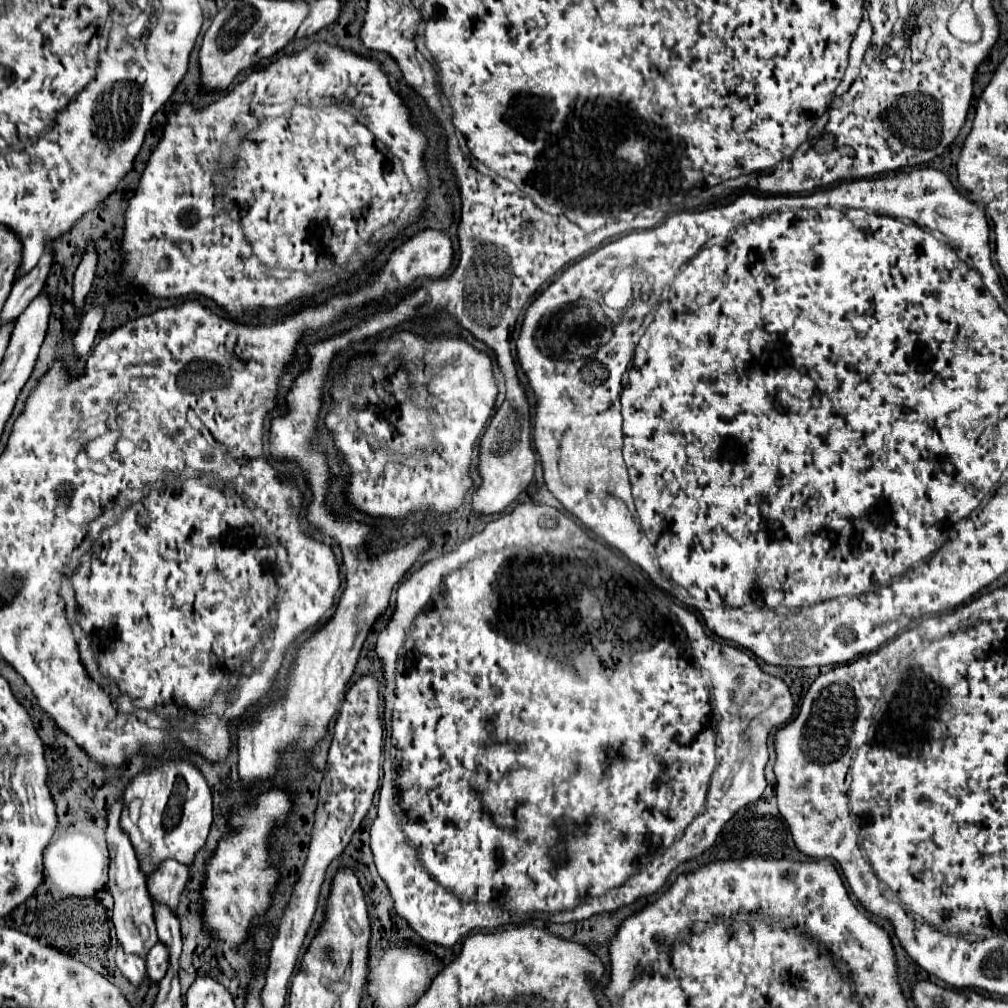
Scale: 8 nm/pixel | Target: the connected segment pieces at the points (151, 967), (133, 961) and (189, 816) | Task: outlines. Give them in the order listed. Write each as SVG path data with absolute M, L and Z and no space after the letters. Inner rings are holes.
M155 944L147 954L147 976L159 982L167 968L169 968L169 950L165 950L165 946L161 944Z
M121 948L115 954L117 966L123 972L123 976L133 984L133 986L141 986L143 982L147 982L145 978L145 960L141 956L135 954L125 954Z
M155 762L145 772L137 774L123 794L121 830L129 836L139 868L149 876L157 866L169 858L191 866L197 852L205 846L213 822L211 810L211 790L201 776L201 772L191 762ZM139 800L139 818L131 820L129 806Z

